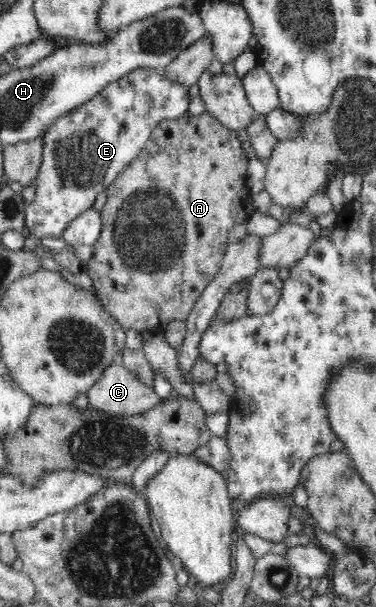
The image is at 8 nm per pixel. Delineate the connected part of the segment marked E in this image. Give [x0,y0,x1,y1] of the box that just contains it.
[25,68,190,238]

